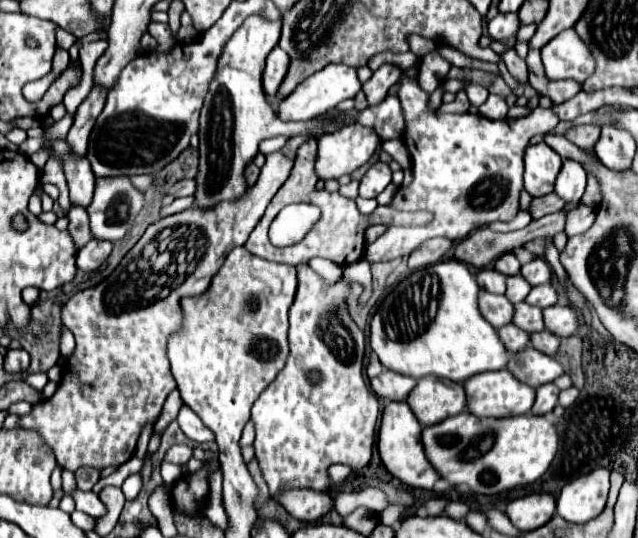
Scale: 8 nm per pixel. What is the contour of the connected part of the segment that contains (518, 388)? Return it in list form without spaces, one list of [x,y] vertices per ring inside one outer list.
[[[501,369],[501,371],[489,371],[489,373],[479,373],[473,375],[471,379],[465,381],[465,393],[467,393],[467,409],[473,415],[491,415],[491,417],[507,417],[507,415],[525,415],[531,411],[533,401],[535,401],[535,389],[521,383],[511,375],[511,371]]]

